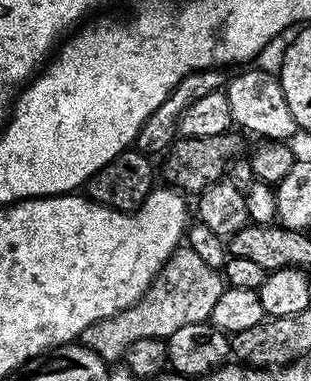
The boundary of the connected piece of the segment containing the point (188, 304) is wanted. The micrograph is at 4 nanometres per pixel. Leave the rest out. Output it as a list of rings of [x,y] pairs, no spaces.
[[[177,247],[156,273],[148,289],[130,307],[109,317],[98,319],[86,327],[78,338],[84,348],[97,353],[105,363],[116,363],[127,354],[128,348],[138,339],[170,338],[189,323],[202,323],[211,318],[214,303],[224,294],[226,282],[221,270],[212,269],[210,263],[194,255],[187,247]]]

